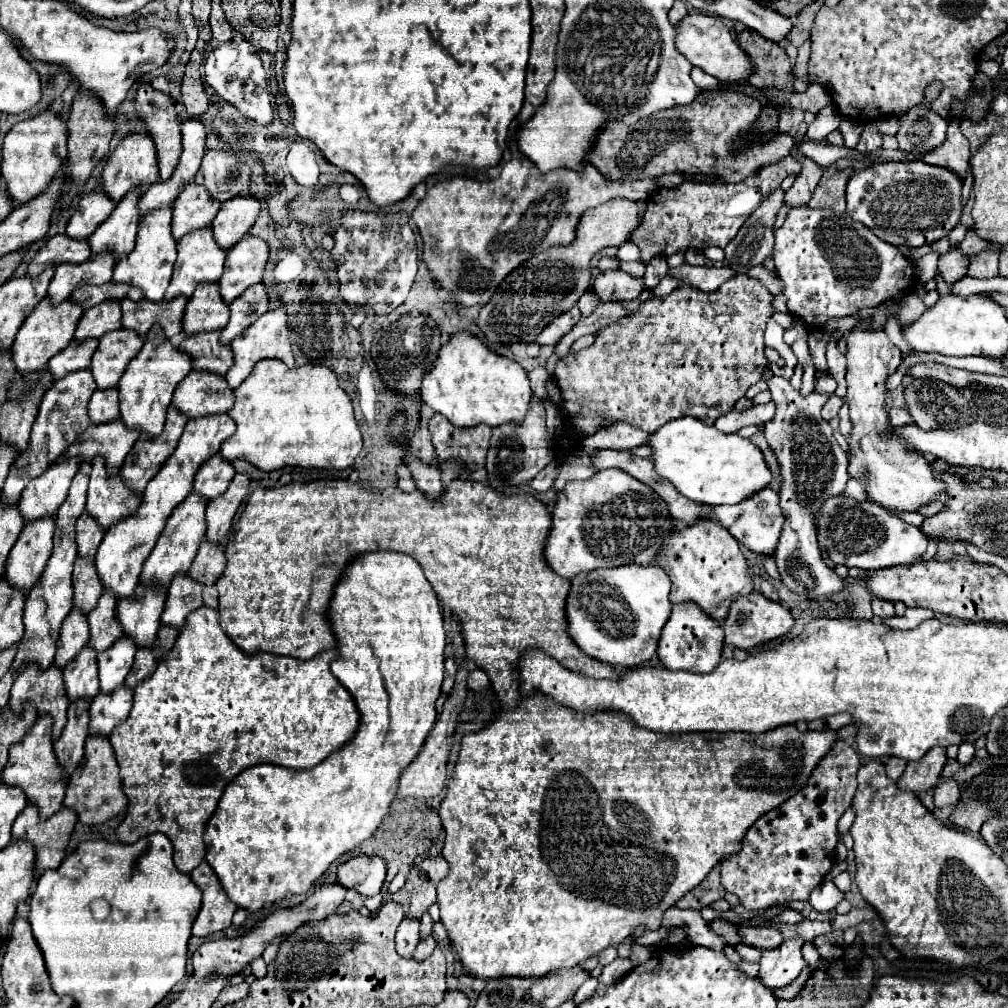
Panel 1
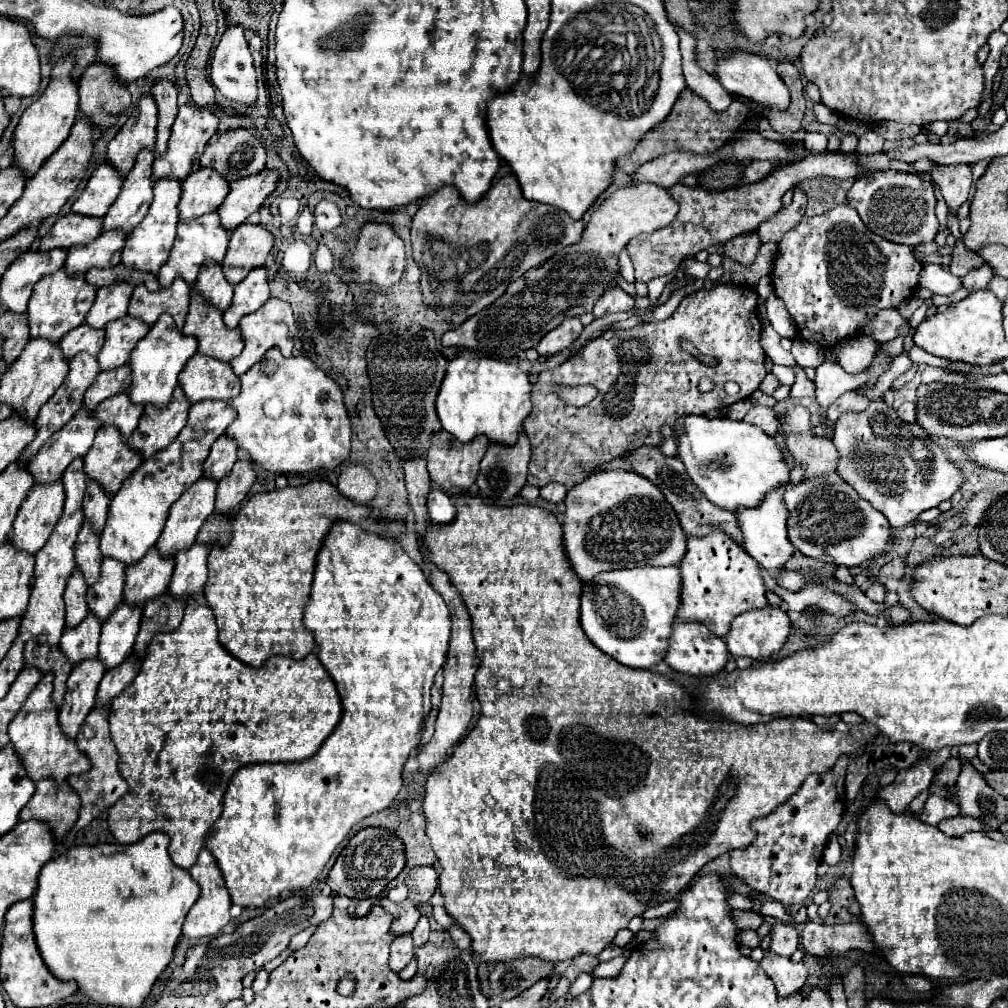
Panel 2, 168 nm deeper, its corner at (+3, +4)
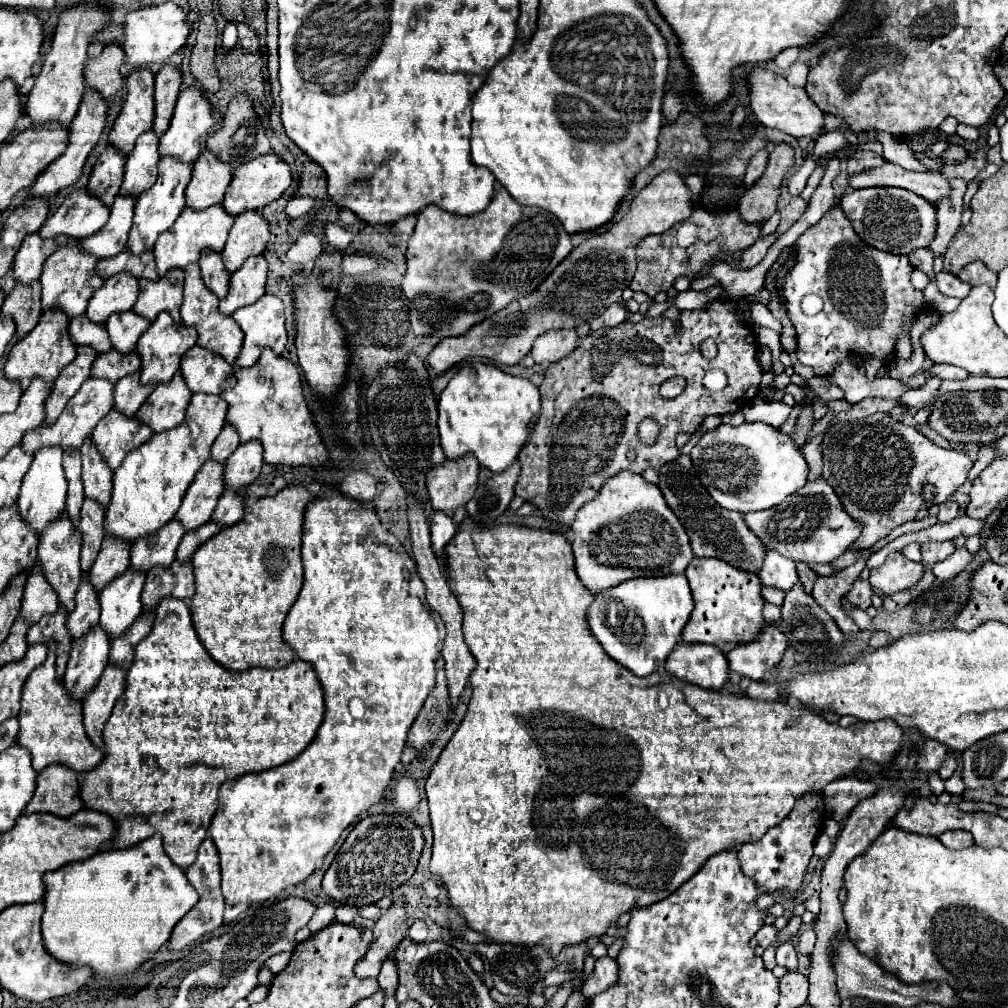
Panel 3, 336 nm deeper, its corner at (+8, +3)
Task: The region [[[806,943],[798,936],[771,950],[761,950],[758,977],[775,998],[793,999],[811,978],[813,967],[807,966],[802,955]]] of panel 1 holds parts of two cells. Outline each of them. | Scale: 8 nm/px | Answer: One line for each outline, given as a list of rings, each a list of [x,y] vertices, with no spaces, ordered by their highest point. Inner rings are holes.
[[[802,937],[783,940],[771,950],[761,950],[759,978],[769,990],[785,987],[792,983],[807,966],[802,947],[807,942]]]
[[[805,966],[805,968],[802,969],[802,972],[798,974],[798,977],[796,977],[792,983],[789,983],[785,987],[778,987],[777,989],[772,990],[775,998],[793,999],[804,987],[807,980],[811,978],[812,970],[813,967]]]

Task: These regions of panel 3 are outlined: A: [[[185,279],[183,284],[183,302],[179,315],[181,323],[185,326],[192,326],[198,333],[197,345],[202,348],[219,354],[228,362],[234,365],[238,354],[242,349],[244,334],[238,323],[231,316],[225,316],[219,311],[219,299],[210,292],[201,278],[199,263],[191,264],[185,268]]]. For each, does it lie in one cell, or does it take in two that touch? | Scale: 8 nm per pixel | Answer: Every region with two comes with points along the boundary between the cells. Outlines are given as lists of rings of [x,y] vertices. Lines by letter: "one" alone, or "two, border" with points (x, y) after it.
A: one

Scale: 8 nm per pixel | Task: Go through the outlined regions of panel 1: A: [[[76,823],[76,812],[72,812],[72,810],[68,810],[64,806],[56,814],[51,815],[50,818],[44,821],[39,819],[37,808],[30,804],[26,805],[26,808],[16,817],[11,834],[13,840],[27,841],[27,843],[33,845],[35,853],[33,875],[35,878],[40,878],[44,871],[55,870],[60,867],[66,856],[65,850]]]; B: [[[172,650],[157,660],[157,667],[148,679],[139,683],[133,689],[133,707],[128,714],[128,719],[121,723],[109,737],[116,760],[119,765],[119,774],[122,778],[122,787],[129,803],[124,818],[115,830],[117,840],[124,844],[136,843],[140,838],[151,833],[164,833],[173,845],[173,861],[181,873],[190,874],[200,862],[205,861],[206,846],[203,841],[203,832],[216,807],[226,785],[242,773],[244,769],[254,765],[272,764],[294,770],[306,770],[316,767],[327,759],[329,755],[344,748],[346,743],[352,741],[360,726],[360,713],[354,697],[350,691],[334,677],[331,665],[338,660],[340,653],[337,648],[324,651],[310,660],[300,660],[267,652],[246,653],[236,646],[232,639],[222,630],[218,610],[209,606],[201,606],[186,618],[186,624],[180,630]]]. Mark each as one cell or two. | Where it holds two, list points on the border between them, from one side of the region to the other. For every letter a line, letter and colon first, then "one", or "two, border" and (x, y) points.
A: one
B: one

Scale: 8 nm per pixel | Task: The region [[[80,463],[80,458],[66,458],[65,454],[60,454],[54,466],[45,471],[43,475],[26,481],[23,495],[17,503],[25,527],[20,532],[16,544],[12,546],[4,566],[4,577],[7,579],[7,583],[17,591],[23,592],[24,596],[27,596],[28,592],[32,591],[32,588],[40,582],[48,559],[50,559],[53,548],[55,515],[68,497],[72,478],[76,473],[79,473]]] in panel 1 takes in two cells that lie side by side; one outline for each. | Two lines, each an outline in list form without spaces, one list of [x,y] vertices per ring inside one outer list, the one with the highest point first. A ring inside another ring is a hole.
[[[60,454],[54,466],[45,471],[43,475],[26,481],[23,495],[19,503],[17,503],[25,525],[56,515],[56,512],[58,512],[58,509],[60,509],[62,503],[68,497],[72,478],[75,477],[76,473],[79,473],[78,466],[80,463],[80,458],[66,458],[65,454]]]
[[[55,516],[25,525],[4,566],[11,587],[28,595],[40,582],[53,548]]]

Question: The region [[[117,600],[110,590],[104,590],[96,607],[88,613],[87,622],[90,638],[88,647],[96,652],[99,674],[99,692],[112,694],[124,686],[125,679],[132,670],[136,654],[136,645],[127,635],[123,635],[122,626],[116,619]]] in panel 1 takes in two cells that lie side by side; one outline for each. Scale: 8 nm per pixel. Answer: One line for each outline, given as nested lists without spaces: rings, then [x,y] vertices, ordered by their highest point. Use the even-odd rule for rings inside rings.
[[[104,590],[96,607],[88,613],[90,638],[88,647],[96,652],[108,651],[123,636],[122,626],[116,619],[117,600],[110,590]]]
[[[123,635],[108,651],[97,656],[99,692],[112,694],[124,686],[125,679],[132,670],[136,645],[127,635]]]

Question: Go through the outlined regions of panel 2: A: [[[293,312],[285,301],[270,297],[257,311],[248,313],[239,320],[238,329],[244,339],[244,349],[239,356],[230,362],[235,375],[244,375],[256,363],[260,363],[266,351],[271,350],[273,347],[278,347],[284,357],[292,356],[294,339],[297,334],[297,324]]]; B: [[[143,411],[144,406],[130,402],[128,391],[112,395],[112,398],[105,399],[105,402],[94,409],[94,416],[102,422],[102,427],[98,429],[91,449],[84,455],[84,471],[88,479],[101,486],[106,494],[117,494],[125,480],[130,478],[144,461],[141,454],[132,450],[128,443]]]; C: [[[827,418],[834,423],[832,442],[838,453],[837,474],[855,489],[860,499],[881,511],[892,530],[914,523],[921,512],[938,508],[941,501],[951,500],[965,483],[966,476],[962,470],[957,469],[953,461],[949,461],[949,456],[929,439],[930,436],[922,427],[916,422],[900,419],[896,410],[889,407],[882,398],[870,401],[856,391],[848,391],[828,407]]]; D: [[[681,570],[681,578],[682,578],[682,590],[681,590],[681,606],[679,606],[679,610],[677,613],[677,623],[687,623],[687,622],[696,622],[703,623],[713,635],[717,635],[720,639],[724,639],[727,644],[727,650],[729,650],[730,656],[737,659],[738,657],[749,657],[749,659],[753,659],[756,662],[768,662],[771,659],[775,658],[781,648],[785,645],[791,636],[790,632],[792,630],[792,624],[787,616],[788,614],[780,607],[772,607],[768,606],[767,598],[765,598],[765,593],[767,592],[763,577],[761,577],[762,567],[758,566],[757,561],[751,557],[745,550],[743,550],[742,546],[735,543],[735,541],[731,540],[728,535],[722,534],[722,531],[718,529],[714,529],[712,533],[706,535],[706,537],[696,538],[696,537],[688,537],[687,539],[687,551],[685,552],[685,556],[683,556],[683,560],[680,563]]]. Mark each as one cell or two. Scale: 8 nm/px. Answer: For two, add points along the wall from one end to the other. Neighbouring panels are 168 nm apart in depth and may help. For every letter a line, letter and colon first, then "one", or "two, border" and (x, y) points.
A: one
B: two, border (102, 424), (112, 422), (117, 427), (120, 435), (127, 440)
C: two, border (871, 401), (861, 412), (846, 411), (834, 424)
D: two, border (767, 606), (746, 610), (739, 614), (732, 621), (725, 638)

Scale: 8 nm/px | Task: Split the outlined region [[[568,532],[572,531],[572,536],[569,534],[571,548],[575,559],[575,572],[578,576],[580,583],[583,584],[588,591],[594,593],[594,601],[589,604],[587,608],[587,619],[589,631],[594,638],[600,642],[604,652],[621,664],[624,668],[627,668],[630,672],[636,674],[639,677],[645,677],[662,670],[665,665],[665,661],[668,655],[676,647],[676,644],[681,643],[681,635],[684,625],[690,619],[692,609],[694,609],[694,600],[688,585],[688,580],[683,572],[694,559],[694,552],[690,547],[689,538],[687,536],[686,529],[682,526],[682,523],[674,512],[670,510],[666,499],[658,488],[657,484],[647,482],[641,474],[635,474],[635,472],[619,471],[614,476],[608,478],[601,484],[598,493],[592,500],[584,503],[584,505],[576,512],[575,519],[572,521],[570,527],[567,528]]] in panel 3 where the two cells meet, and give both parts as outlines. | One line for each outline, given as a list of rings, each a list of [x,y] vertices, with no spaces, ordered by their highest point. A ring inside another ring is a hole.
[[[622,470],[605,480],[596,496],[578,509],[567,530],[572,531],[569,538],[576,575],[594,595],[631,578],[683,573],[695,556],[686,529],[666,504],[660,488],[635,472]]]
[[[684,573],[631,578],[594,596],[587,608],[589,631],[604,652],[639,677],[662,670],[668,655],[681,643],[694,600]]]

